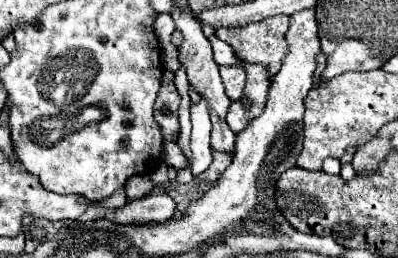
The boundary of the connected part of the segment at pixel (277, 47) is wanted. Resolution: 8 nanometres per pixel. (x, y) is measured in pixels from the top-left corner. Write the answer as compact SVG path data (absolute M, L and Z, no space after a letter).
M271 16L247 26L217 28L215 36L227 42L241 62L261 64L273 78L279 72L283 56L287 54L287 28L289 16Z

